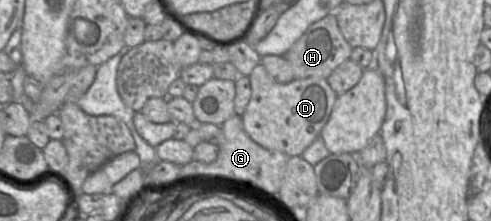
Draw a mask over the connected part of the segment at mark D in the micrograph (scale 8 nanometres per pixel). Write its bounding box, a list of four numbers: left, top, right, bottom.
[241,64,338,157]

